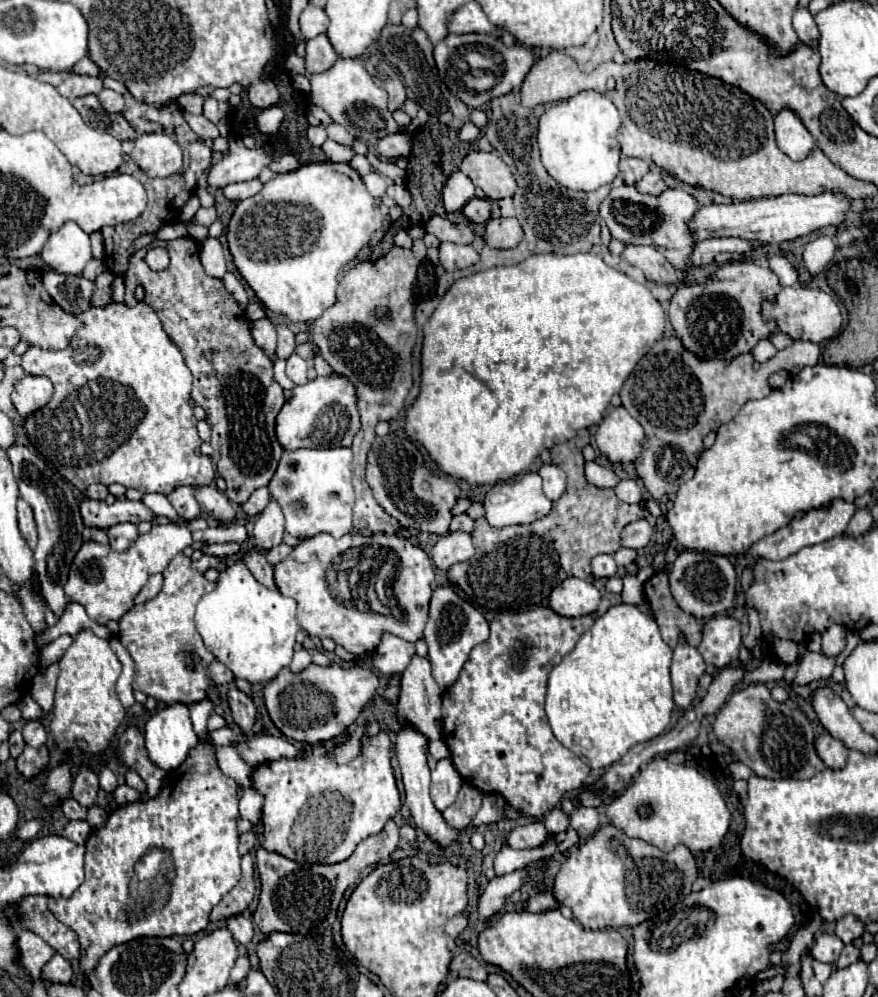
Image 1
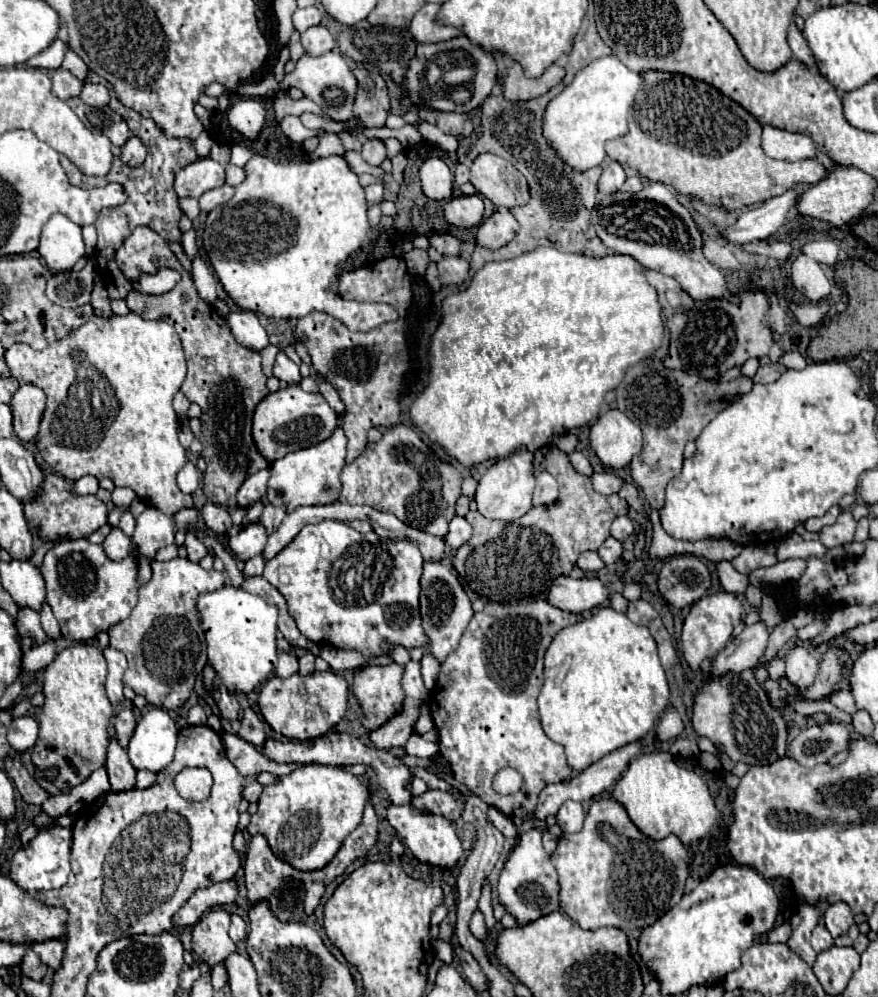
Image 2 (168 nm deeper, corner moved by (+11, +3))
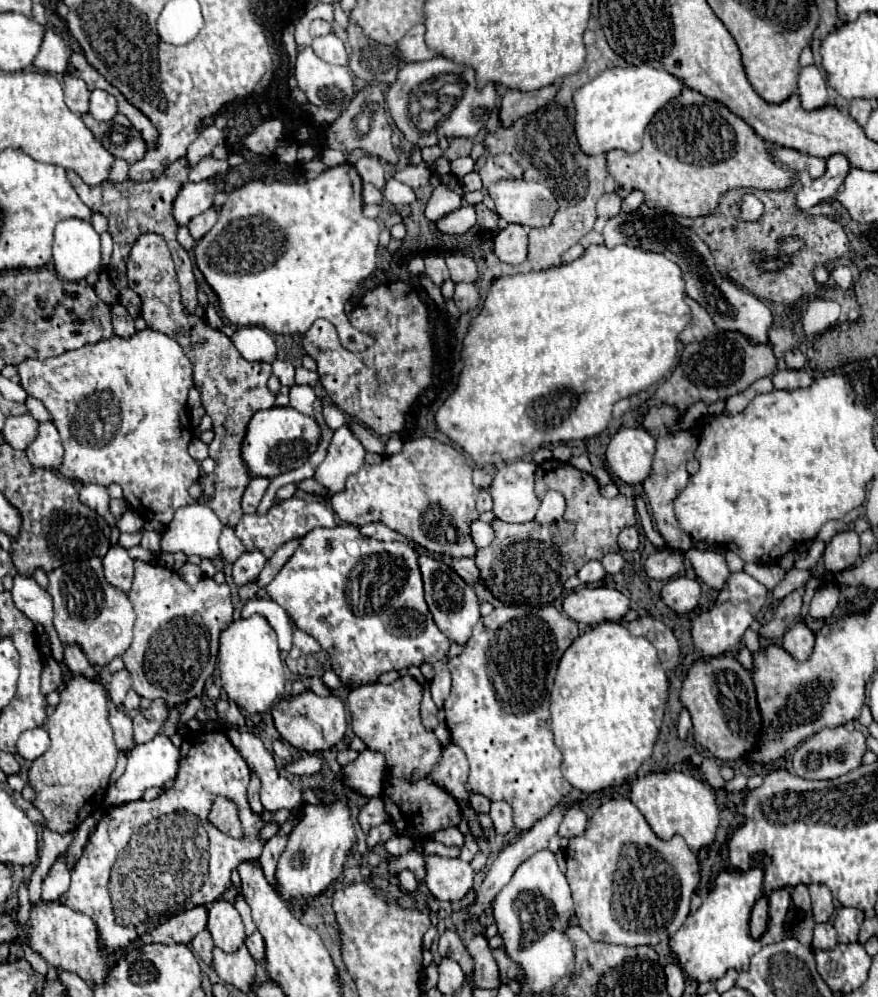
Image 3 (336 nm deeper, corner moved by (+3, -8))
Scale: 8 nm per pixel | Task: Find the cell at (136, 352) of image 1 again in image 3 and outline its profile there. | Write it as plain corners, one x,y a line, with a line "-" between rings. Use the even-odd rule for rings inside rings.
155,329
137,331
129,339
113,335
111,339
103,339
75,351
65,351
59,357
45,361
25,359
19,363
23,389
47,407
61,435
65,459
59,471
67,479
83,483
97,483
105,487
119,483
123,487
123,497
141,519
159,521
163,525
171,523
173,513
179,507
191,505
187,489
193,483
199,483
201,477
199,463
187,453
187,445
193,437
187,413
187,393
193,385
191,375
191,361
179,343

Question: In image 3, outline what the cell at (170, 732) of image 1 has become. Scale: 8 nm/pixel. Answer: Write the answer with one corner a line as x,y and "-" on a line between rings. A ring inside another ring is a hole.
159,733
155,739
151,739
143,745
135,745
133,751
129,753
129,763
127,763
125,773
113,785
109,785
109,789
105,793
105,805
115,807
115,805
143,799
145,789
161,787
167,779
175,777
177,767
179,767
179,749
169,741
167,735

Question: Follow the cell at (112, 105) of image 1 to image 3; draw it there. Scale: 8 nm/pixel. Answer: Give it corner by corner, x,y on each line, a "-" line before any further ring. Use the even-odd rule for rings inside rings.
95,89
91,93
91,109
89,113
97,119
97,121
111,121
117,115
117,101
113,95
109,95
107,91

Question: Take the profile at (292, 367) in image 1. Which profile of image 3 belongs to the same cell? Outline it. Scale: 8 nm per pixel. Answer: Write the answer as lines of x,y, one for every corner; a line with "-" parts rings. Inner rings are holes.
275,359
271,363
271,367
273,367
273,375
281,381
281,385
289,385
291,387
295,383
295,367
289,361

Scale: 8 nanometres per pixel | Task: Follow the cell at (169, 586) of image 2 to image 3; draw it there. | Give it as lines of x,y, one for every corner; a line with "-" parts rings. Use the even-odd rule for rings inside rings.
135,559
135,579
129,591
129,601
135,609
137,619
133,627
135,637
131,647
123,653
123,661
125,661
125,669
133,677
133,691
147,699
163,697
171,707
179,707
187,703
191,697
201,695
205,681
215,671
219,635
233,621
229,585
227,583
219,585
209,577
203,577
197,585
189,585
175,571
159,563
145,563

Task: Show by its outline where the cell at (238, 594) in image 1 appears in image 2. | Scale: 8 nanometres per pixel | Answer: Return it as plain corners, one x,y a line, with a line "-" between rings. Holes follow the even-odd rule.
231,584
203,592
197,598
197,614
205,632
207,656
221,682
231,692
251,692
261,686
277,666
277,606
257,594

